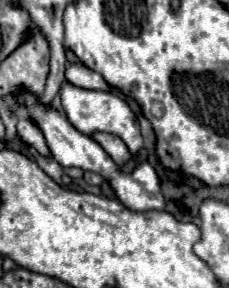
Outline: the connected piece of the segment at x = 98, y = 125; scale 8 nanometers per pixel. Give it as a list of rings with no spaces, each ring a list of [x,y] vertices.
[[[68,81],[62,83],[60,89],[60,97],[62,97],[62,109],[68,117],[68,121],[84,135],[94,135],[98,131],[104,133],[112,133],[118,135],[130,149],[130,153],[138,153],[142,149],[142,135],[140,135],[140,125],[138,119],[134,115],[134,111],[130,109],[130,105],[118,97],[112,91],[88,91],[88,89],[80,89],[70,85]]]

